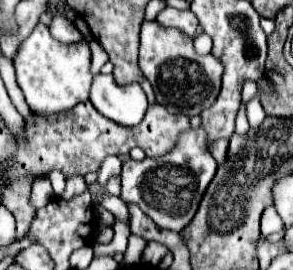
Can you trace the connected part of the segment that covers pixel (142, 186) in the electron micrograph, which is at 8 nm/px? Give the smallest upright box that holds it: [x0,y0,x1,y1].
[121,129,217,231]

